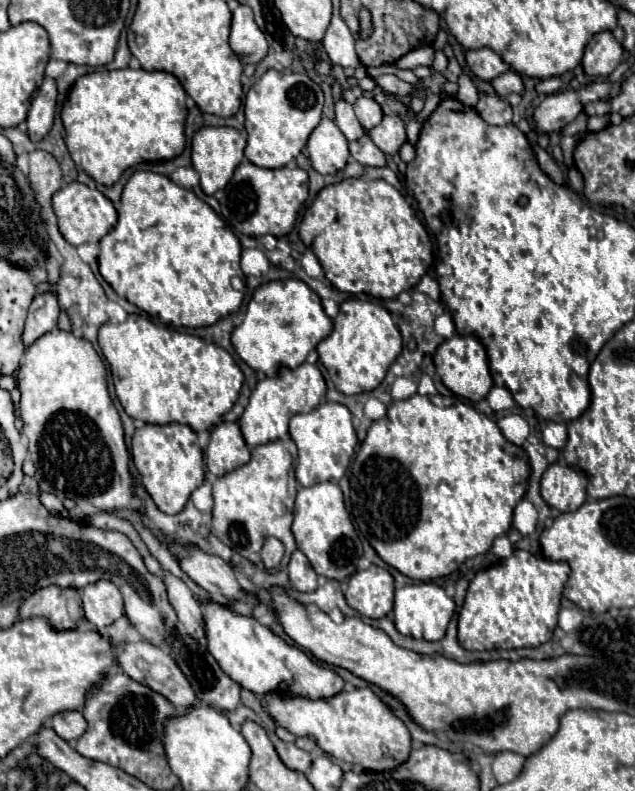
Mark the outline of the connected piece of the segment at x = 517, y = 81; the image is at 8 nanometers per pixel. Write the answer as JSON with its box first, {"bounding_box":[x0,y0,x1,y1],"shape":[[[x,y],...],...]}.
{"bounding_box":[492,71,526,97],"shape":[[[506,71],[504,75],[500,75],[500,79],[494,79],[492,81],[492,85],[494,85],[494,89],[496,89],[496,93],[500,95],[500,97],[506,97],[506,95],[510,95],[510,93],[518,93],[520,97],[526,93],[526,85],[524,85],[524,79],[516,73],[516,71]]]}

